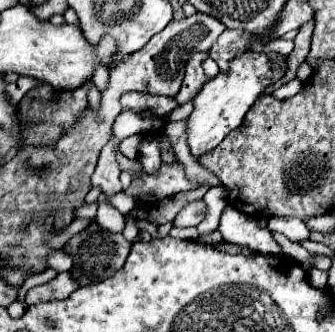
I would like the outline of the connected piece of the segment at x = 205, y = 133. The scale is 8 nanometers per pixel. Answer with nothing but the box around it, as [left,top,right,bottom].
[185,51,287,161]

